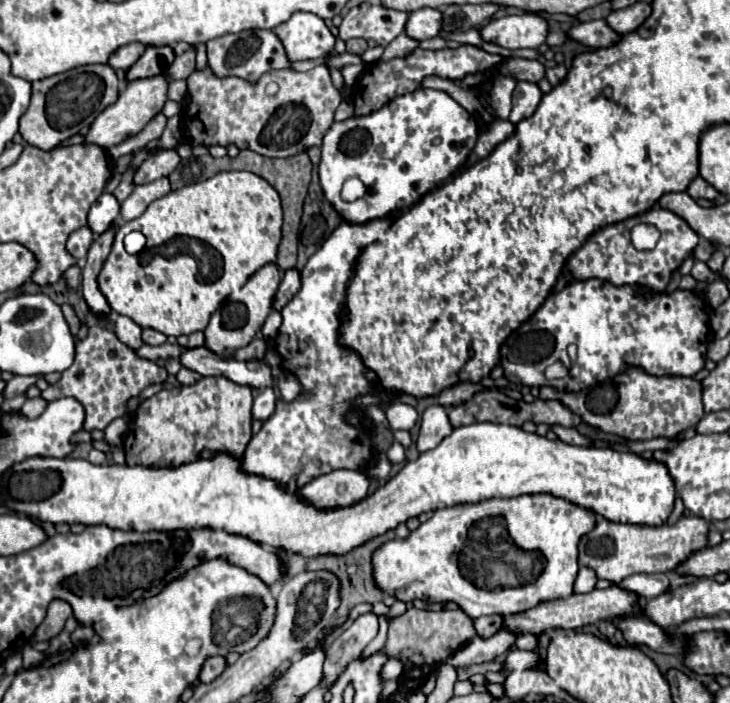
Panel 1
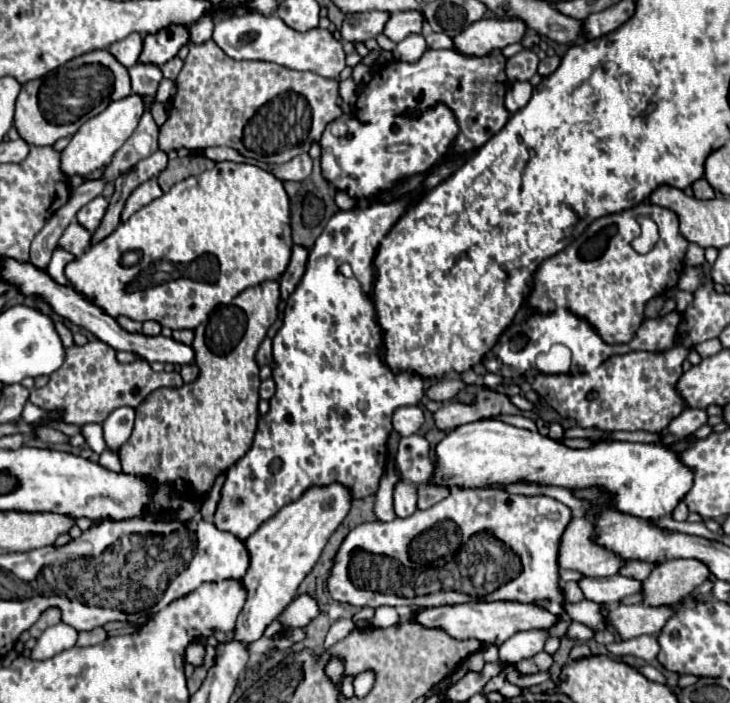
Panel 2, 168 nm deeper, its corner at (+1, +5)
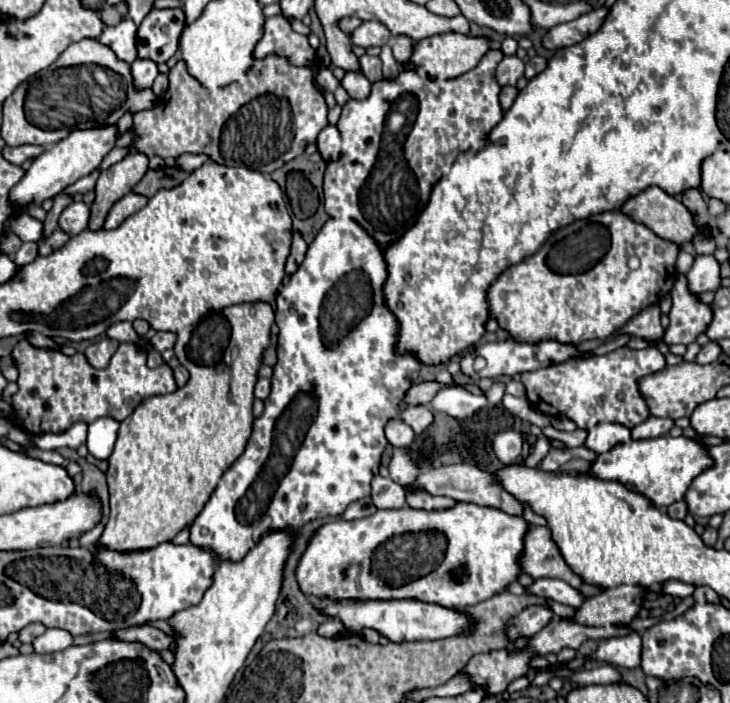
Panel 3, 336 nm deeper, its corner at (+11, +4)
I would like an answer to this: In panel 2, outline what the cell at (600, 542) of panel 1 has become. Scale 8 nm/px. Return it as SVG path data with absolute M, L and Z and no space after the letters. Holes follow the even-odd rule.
M573 515L559 545L559 567L575 569L585 577L617 575L627 561L595 543L595 525L587 517Z

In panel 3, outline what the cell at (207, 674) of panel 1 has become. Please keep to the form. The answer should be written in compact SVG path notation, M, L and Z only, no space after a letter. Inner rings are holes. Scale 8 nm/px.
M143 624L143 626L131 626L131 628L121 628L115 630L113 634L117 640L127 640L127 642L141 642L143 646L151 648L151 650L173 650L173 638L161 630L157 630L155 626Z

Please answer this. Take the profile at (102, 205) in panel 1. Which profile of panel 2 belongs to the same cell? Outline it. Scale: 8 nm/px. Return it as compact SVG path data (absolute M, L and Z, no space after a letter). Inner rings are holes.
M103 195L95 197L91 203L87 203L85 207L79 209L77 221L79 221L85 229L89 229L89 231L93 233L93 231L99 227L101 219L103 219L103 215L105 215L105 211L107 211L107 205L109 205L109 201L107 201Z

